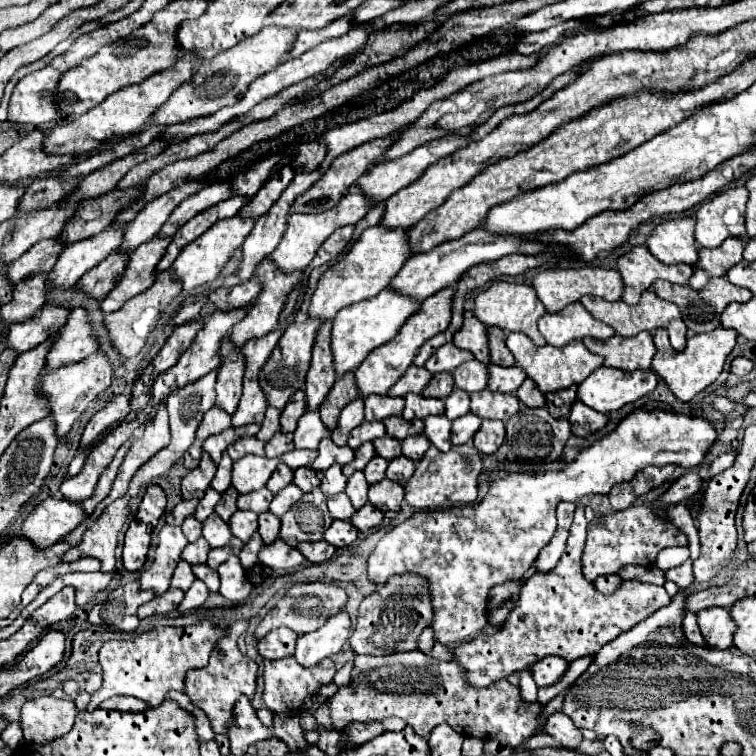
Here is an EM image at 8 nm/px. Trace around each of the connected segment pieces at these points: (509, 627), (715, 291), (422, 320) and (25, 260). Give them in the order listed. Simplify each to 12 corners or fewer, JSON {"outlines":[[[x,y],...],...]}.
{"outlines":[[[578,504],[552,572],[526,580],[502,630],[454,648],[488,686],[546,656],[594,656],[670,604],[664,586],[582,576]],[[724,276],[702,290],[656,280],[652,290],[674,302],[690,334],[720,326],[730,302],[748,302],[746,288]],[[454,288],[426,298],[356,370],[360,398],[386,394],[450,322]],[[42,240],[8,266],[10,286],[50,272],[62,242]]]}

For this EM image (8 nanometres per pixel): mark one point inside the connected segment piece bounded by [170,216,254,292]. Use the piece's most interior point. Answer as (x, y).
(201, 261)

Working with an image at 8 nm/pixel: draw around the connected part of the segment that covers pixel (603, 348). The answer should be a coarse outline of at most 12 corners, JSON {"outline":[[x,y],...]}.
{"outline":[[650,332],[608,340],[584,338],[606,366],[648,370],[656,354]]}

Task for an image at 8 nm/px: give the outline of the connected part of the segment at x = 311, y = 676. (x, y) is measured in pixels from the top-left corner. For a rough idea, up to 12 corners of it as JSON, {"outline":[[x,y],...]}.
{"outline":[[294,656],[264,662],[264,704],[298,712],[332,684],[330,658],[302,668]]}

